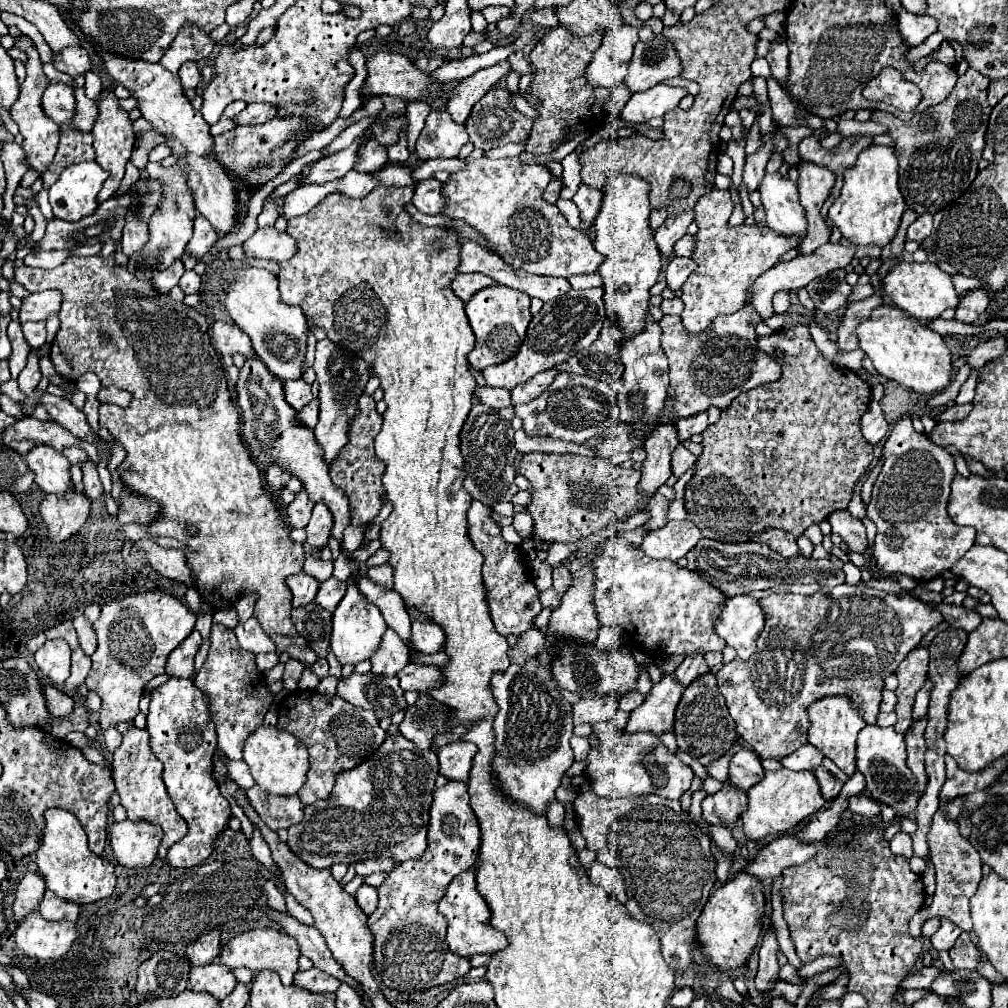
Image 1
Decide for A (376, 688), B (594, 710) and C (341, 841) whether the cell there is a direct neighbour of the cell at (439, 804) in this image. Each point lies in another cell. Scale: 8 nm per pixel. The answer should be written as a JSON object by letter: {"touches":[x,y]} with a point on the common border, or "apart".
{"A":"apart","B":"apart","C":{"touches":[426,832]}}

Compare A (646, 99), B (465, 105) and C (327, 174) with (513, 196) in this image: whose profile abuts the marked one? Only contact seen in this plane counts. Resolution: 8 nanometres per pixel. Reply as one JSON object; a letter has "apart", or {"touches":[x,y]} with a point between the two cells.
{"A":"apart","B":"apart","C":"apart"}

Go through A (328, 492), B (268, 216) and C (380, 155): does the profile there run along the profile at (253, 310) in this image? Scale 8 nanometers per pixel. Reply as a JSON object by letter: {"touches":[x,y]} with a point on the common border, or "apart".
{"A":{"touches":[268,368]},"B":"apart","C":"apart"}

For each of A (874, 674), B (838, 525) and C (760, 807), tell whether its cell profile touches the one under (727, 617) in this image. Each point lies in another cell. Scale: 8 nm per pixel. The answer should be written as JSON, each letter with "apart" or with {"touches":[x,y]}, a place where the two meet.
{"A":{"touches":[758,634]},"B":"apart","C":"apart"}

